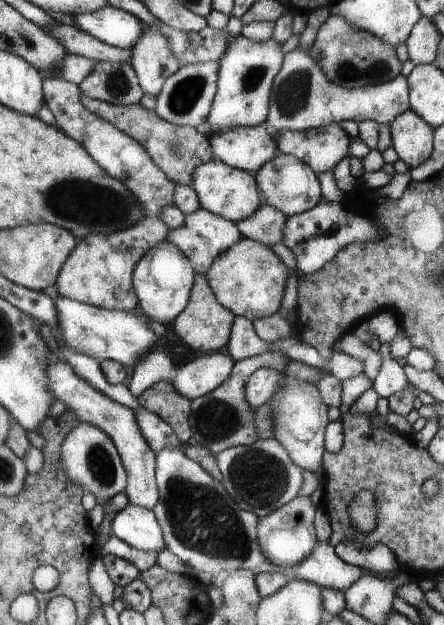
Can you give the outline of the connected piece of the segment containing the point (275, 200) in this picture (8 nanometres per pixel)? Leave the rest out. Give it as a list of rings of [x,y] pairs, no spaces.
[[[278,153],[258,169],[256,178],[264,203],[279,209],[286,217],[312,209],[323,197],[318,174],[309,165],[290,154]]]

